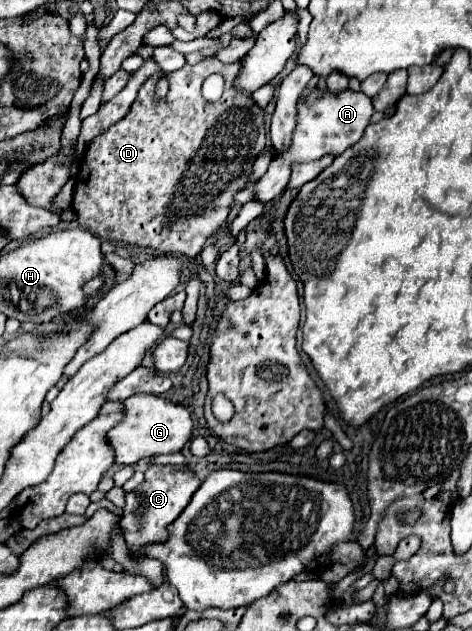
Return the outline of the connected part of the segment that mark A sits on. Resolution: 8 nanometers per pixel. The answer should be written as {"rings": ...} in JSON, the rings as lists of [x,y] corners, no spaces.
{"rings":[[[314,88],[306,98],[298,100],[298,114],[296,114],[292,146],[284,154],[274,156],[268,172],[260,178],[260,182],[254,190],[254,198],[262,200],[262,202],[270,202],[278,194],[282,194],[282,190],[286,190],[286,186],[288,186],[294,164],[312,162],[326,154],[334,154],[334,156],[342,154],[348,146],[356,144],[362,138],[364,128],[370,124],[372,114],[374,114],[372,98],[366,96],[364,92],[354,92],[348,88],[348,90],[334,94],[330,90],[322,92],[322,90]]]}

